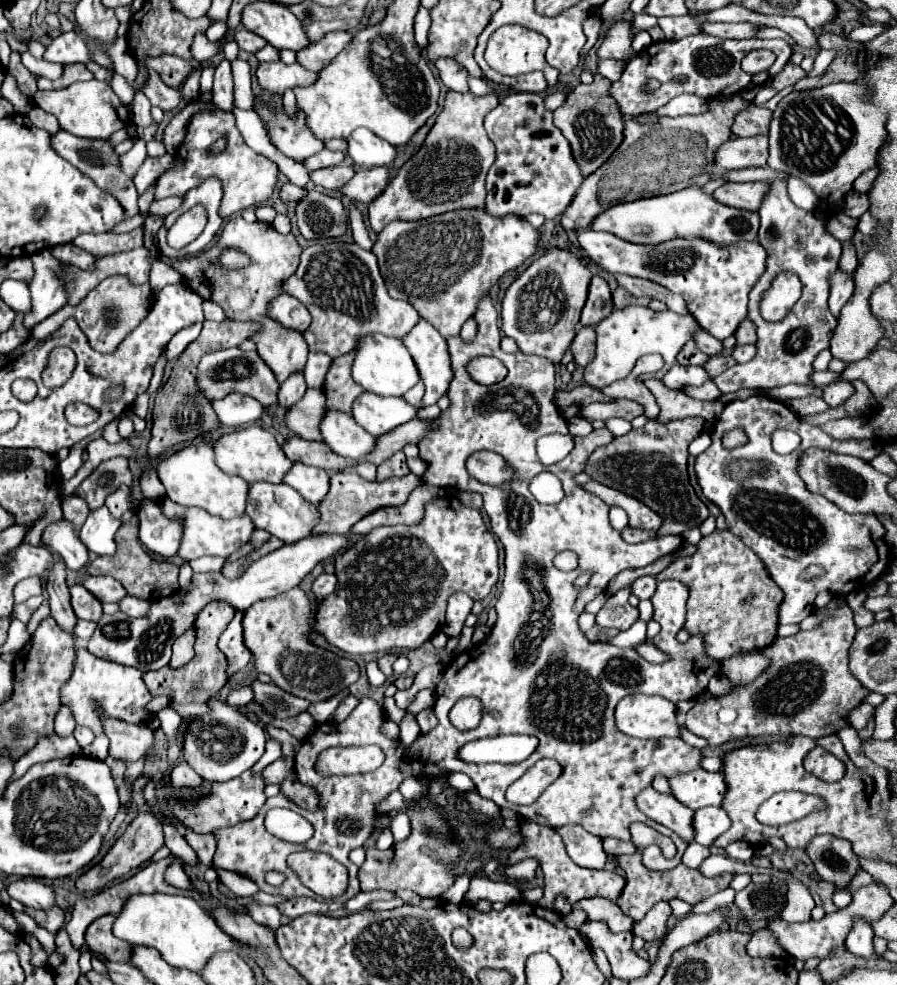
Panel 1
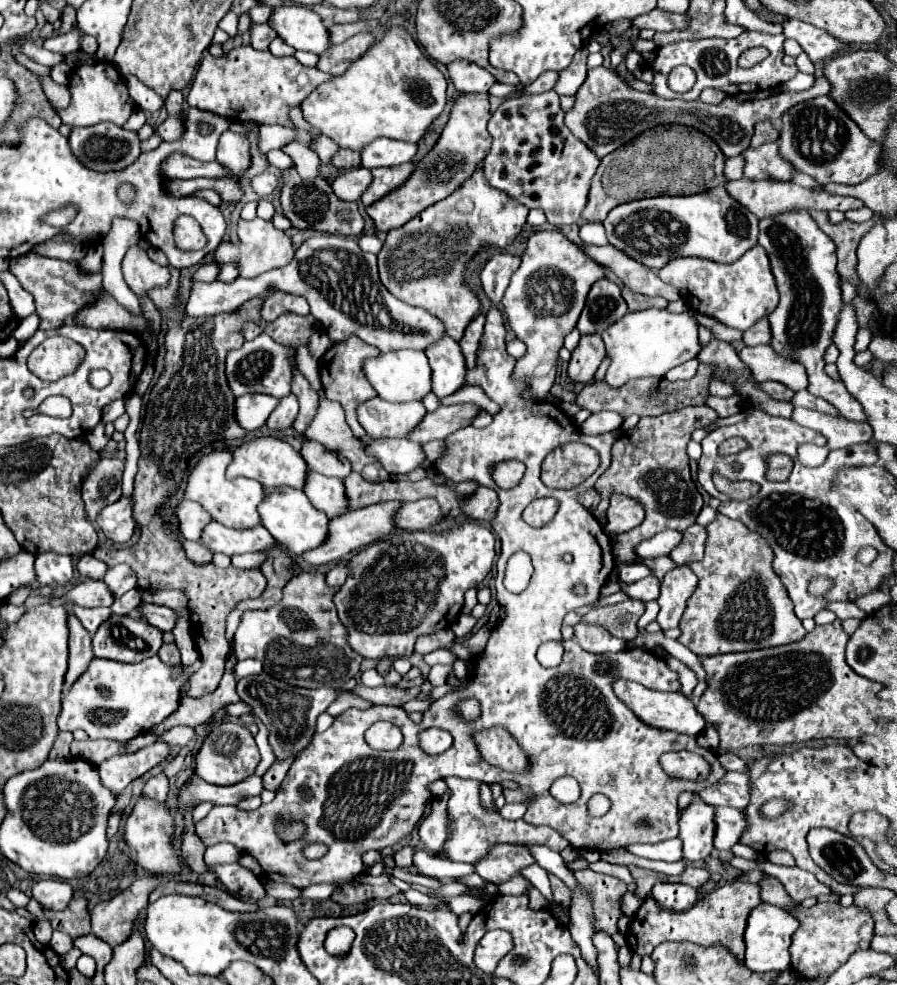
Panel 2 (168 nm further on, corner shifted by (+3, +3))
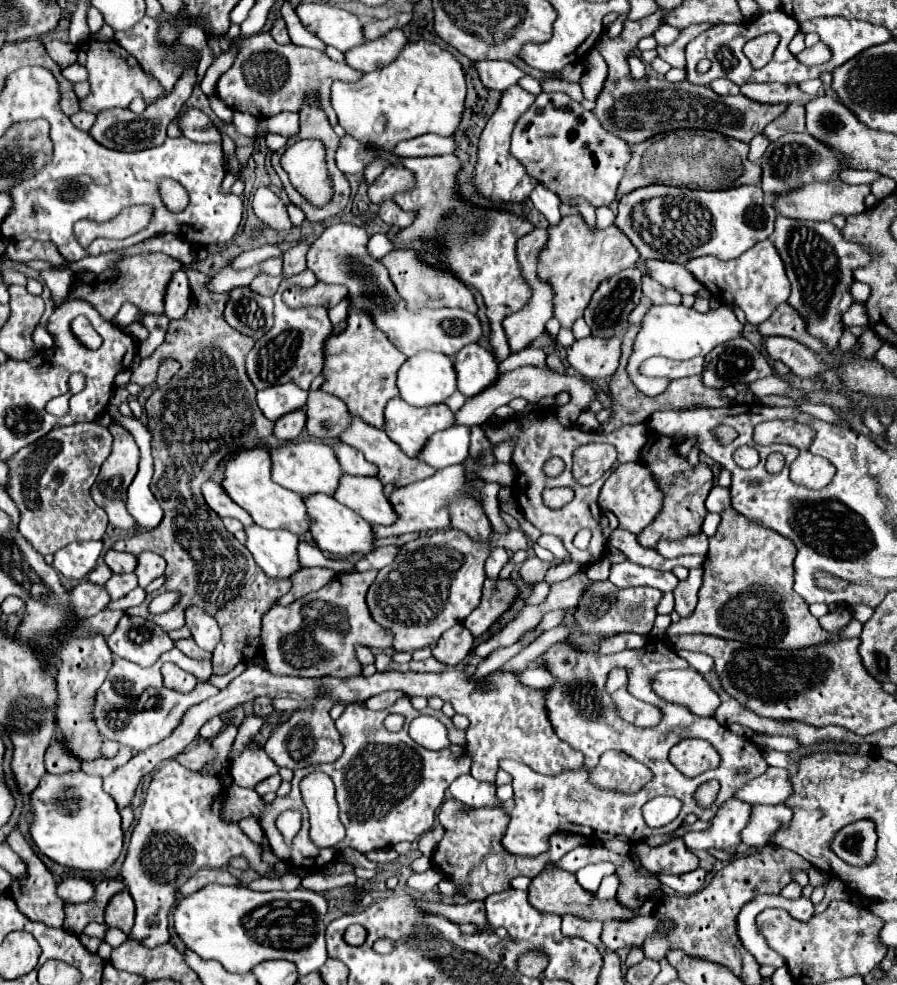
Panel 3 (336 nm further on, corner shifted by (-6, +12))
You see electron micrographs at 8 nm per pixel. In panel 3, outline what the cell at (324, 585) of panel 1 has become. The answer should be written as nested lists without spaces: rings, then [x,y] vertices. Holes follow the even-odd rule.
[[[383,546],[383,548],[377,548],[375,552],[369,552],[367,556],[363,556],[361,560],[355,562],[355,570],[363,572],[363,570],[377,570],[377,568],[387,566],[391,562],[391,558],[395,558],[397,548],[399,546]]]

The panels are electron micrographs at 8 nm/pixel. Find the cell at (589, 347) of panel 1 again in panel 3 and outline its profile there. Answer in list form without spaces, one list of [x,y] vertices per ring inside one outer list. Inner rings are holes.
[[[587,336],[575,340],[573,346],[567,348],[567,360],[585,378],[609,378],[617,366],[621,356],[621,340],[619,338],[599,338]]]

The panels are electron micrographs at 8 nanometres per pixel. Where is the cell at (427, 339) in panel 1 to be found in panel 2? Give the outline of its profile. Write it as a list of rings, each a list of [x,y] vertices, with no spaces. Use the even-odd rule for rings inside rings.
[[[442,337],[426,349],[426,357],[432,367],[432,389],[438,397],[448,397],[464,385],[468,369],[458,341]]]

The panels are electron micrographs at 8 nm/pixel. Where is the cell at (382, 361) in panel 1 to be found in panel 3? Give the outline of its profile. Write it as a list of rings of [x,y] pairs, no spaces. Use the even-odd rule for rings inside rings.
[[[421,350],[415,356],[407,358],[405,364],[397,372],[399,396],[411,406],[431,406],[431,404],[445,402],[445,398],[449,398],[457,390],[455,380],[457,380],[457,376],[455,376],[453,360],[449,356],[443,356],[441,352],[433,352],[433,350]]]

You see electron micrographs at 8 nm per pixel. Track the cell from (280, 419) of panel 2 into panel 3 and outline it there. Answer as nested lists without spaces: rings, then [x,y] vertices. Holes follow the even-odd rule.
[[[293,410],[293,412],[287,412],[285,416],[281,416],[277,422],[275,422],[275,438],[281,440],[281,442],[287,442],[287,440],[295,440],[299,436],[299,432],[305,428],[305,410]]]

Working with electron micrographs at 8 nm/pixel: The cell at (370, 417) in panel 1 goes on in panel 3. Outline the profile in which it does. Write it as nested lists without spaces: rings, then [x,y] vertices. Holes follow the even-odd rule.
[[[395,396],[385,406],[383,428],[387,436],[399,444],[407,456],[413,458],[423,448],[427,436],[447,426],[453,426],[453,412],[445,404],[417,408]]]

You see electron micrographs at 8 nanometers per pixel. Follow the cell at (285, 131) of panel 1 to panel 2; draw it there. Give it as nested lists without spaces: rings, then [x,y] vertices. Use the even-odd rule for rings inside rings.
[[[324,137],[324,139],[314,139],[312,141],[312,151],[316,151],[316,155],[320,157],[320,161],[324,165],[332,165],[332,157],[338,153],[338,145],[334,141],[330,141],[330,137]]]

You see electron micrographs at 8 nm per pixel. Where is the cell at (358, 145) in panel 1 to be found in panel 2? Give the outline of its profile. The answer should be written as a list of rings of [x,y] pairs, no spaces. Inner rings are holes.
[[[376,139],[370,145],[364,147],[362,151],[362,165],[372,169],[372,167],[392,167],[392,165],[402,165],[408,161],[414,161],[418,153],[416,143],[406,143],[406,141],[394,141],[394,139]]]

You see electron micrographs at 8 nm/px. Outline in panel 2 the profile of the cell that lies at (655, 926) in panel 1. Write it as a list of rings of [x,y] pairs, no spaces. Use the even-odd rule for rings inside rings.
[[[732,881],[726,883],[718,889],[714,889],[710,895],[706,895],[702,901],[698,901],[694,907],[690,907],[688,911],[670,911],[662,905],[658,905],[652,897],[648,897],[644,901],[644,905],[640,907],[640,911],[634,915],[628,933],[626,933],[626,941],[630,945],[630,949],[638,955],[650,955],[654,951],[656,945],[664,943],[664,941],[690,941],[702,947],[712,947],[712,945],[722,945],[726,949],[730,949],[730,953],[734,953],[734,957],[742,963],[742,953],[744,953],[744,941],[742,941],[742,933],[746,929],[746,919],[750,915],[750,911],[762,903],[760,899],[760,887],[754,883],[740,883],[740,881]]]

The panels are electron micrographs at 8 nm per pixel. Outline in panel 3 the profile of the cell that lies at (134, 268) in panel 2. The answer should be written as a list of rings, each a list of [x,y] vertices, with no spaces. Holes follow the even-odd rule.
[[[181,270],[173,272],[173,276],[165,288],[165,298],[163,298],[165,316],[169,320],[183,318],[189,308],[189,296],[191,296],[191,290],[187,284],[187,276]]]

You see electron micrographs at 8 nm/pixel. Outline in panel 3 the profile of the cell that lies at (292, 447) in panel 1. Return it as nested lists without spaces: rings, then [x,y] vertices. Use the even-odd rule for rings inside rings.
[[[337,442],[333,446],[333,452],[335,452],[343,472],[353,474],[353,476],[375,476],[377,474],[375,464],[367,462],[359,450],[355,450],[343,442]]]

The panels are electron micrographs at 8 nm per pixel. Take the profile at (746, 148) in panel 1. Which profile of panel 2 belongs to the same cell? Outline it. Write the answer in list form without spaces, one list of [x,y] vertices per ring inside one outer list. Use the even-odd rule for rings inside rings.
[[[764,143],[758,149],[748,147],[742,155],[746,159],[744,175],[752,181],[790,181],[798,173],[794,165],[790,167],[790,161],[780,157],[778,143]]]

